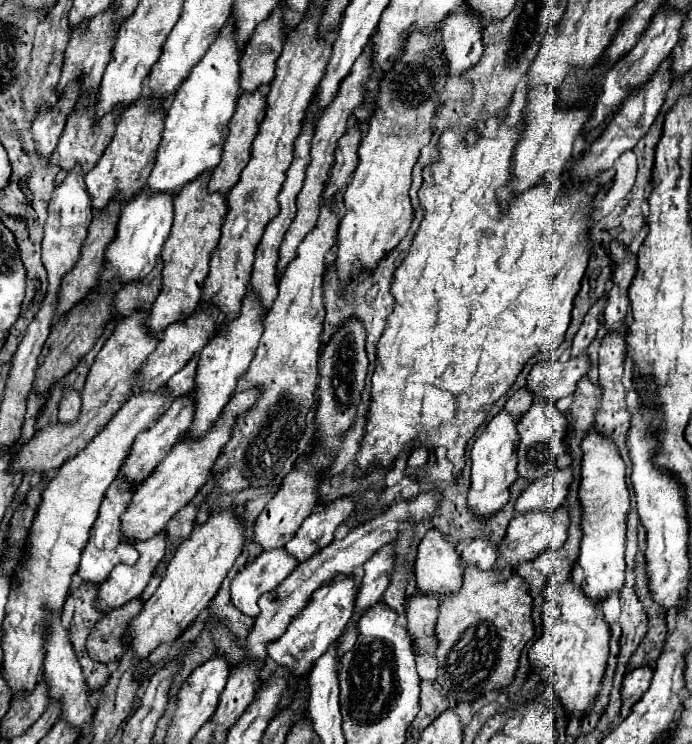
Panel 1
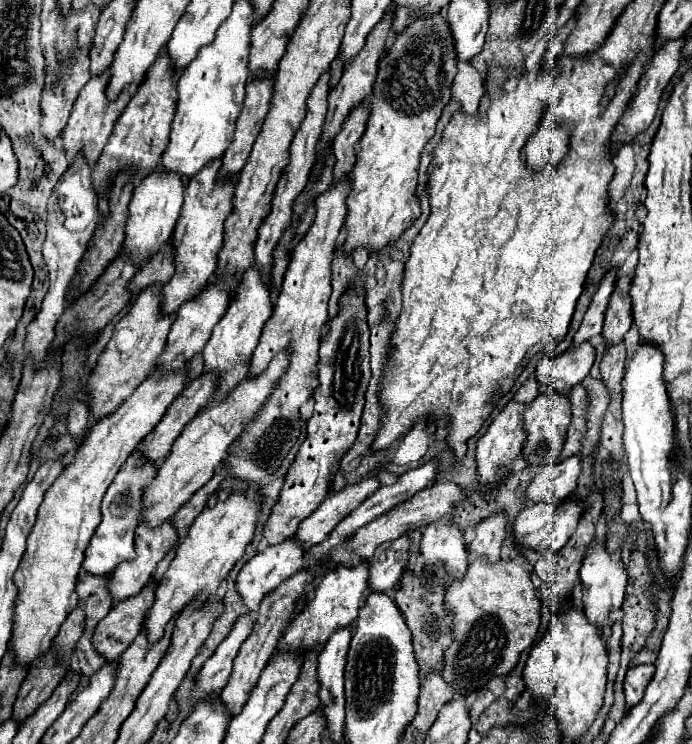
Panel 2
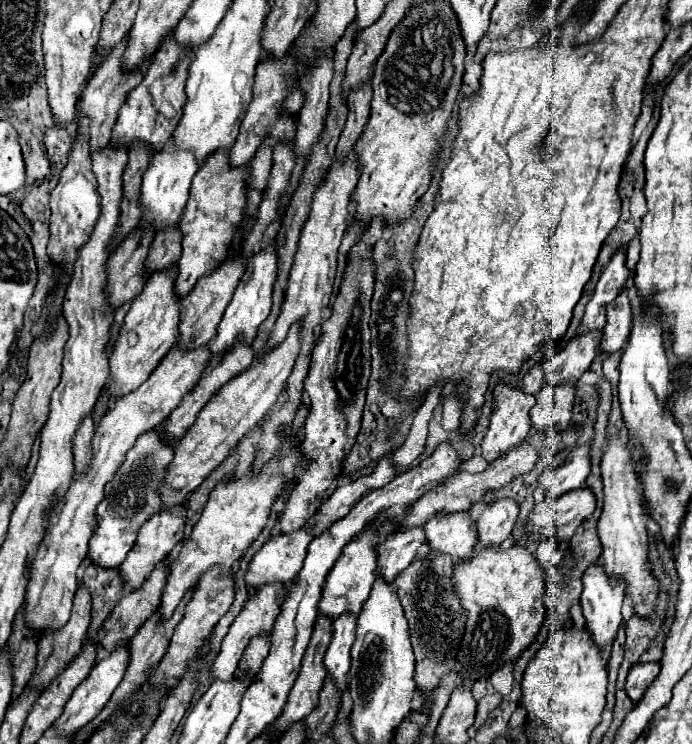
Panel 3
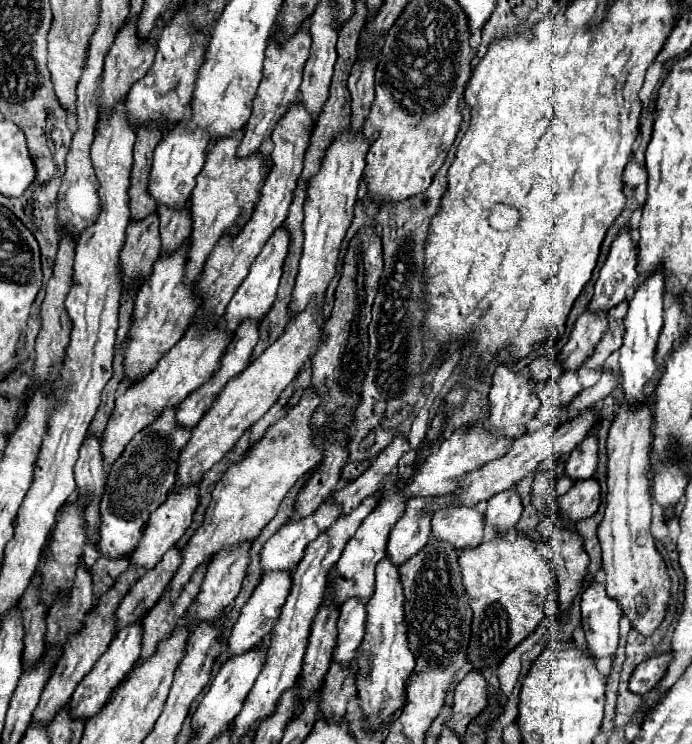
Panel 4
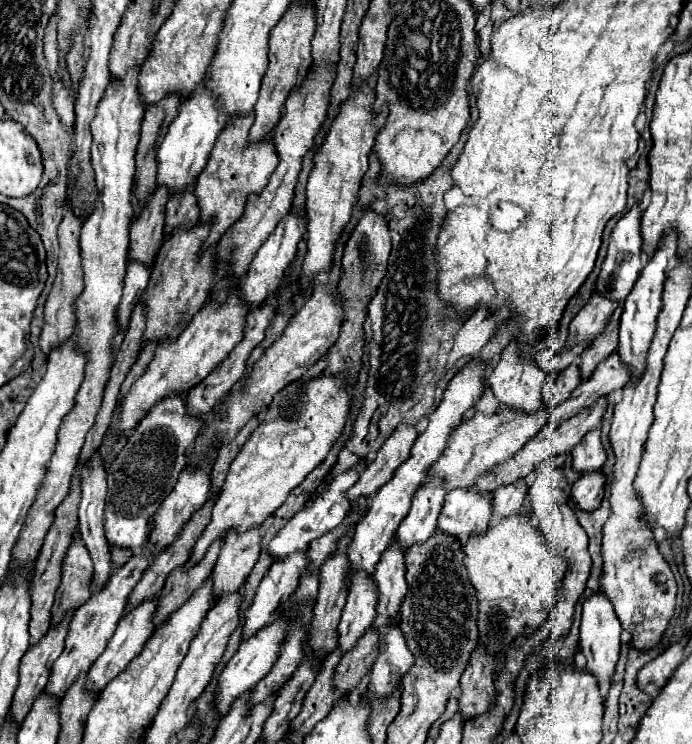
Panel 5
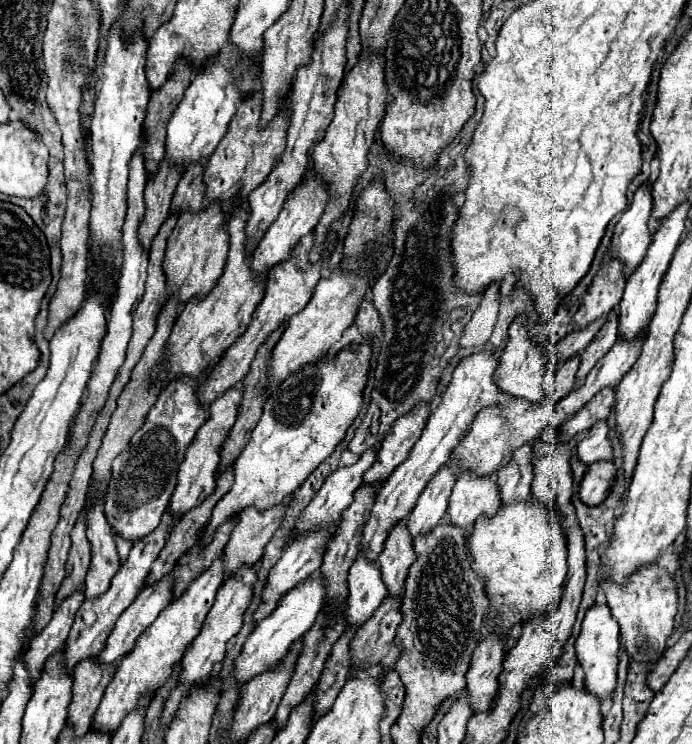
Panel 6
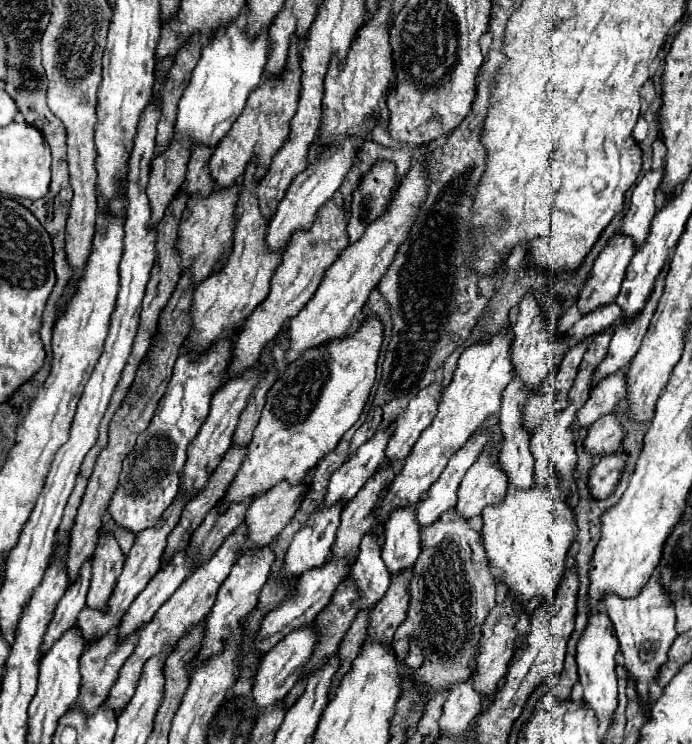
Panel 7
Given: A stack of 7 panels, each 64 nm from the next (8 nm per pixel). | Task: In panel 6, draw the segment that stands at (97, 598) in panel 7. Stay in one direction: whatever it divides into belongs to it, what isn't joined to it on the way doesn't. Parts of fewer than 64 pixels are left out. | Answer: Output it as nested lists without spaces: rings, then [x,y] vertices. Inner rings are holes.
[[[92,504],[92,512],[88,512],[88,540],[92,542],[92,562],[86,576],[88,594],[84,592],[88,600],[102,596],[120,570],[120,556],[116,550],[114,532],[106,522],[102,508],[104,504]]]

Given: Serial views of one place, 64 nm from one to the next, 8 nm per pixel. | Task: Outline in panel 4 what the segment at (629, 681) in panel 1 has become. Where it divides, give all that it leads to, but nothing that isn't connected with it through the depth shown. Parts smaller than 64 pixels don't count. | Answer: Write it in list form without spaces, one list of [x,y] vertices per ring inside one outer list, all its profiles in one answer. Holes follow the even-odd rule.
[[[672,652],[658,654],[654,658],[644,660],[644,664],[636,666],[636,670],[630,678],[630,690],[634,694],[642,694],[642,696],[656,690],[656,684],[660,684],[660,680],[666,676],[670,662],[672,662]]]

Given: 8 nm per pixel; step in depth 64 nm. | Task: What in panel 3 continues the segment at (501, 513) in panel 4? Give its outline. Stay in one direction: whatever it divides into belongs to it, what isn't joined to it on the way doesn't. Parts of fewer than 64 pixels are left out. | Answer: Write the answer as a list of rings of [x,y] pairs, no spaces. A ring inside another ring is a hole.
[[[498,498],[490,502],[484,514],[478,518],[478,548],[502,544],[512,534],[518,514],[520,506],[512,498]]]

